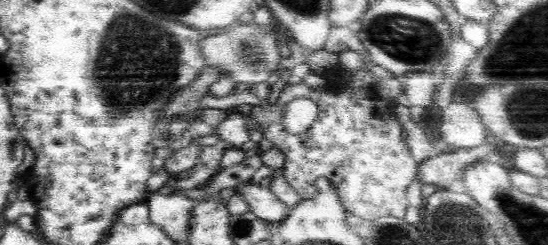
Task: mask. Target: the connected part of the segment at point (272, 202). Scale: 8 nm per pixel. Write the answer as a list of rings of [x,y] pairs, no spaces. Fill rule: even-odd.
[[[248,181],[236,187],[234,191],[249,204],[250,214],[275,226],[291,213],[291,207],[287,207],[275,196],[275,193],[271,192],[269,188],[263,188],[260,184]]]

